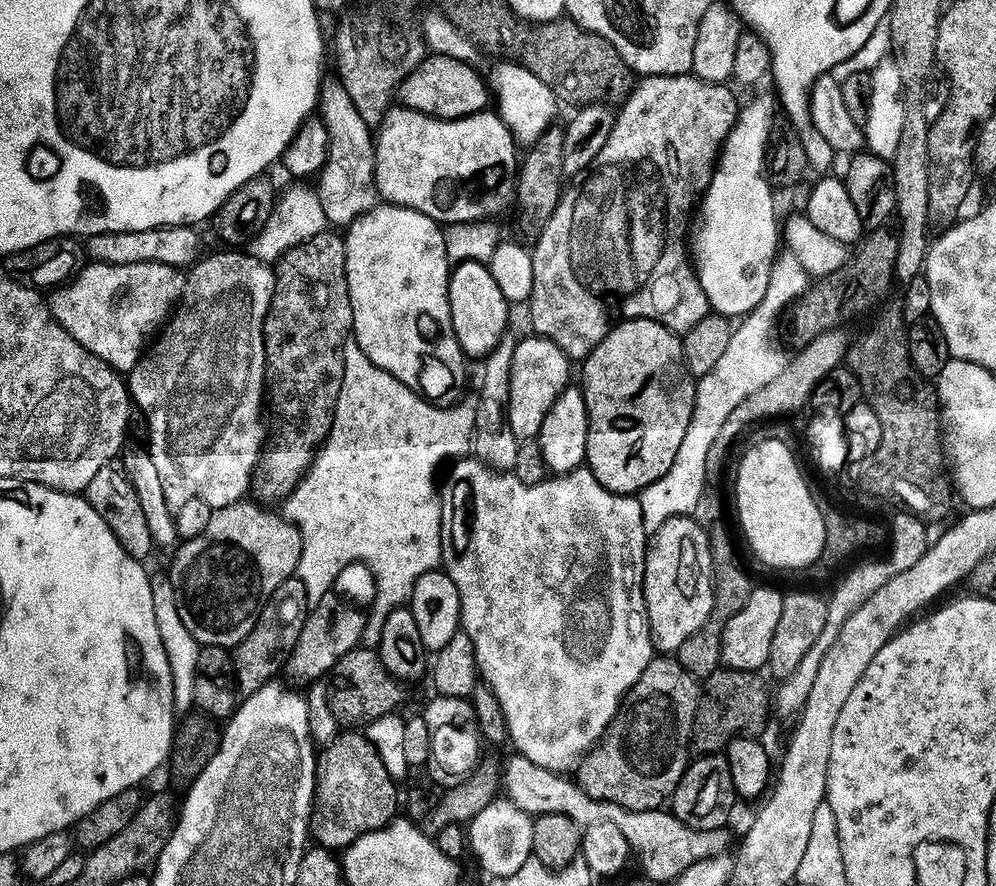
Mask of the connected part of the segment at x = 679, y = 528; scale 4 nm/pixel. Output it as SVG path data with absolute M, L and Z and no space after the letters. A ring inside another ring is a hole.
M691 515L669 518L650 540L648 560L644 563L644 604L648 608L648 627L657 641L681 646L687 640L701 633L713 617L718 593L713 579L713 561L709 529Z

